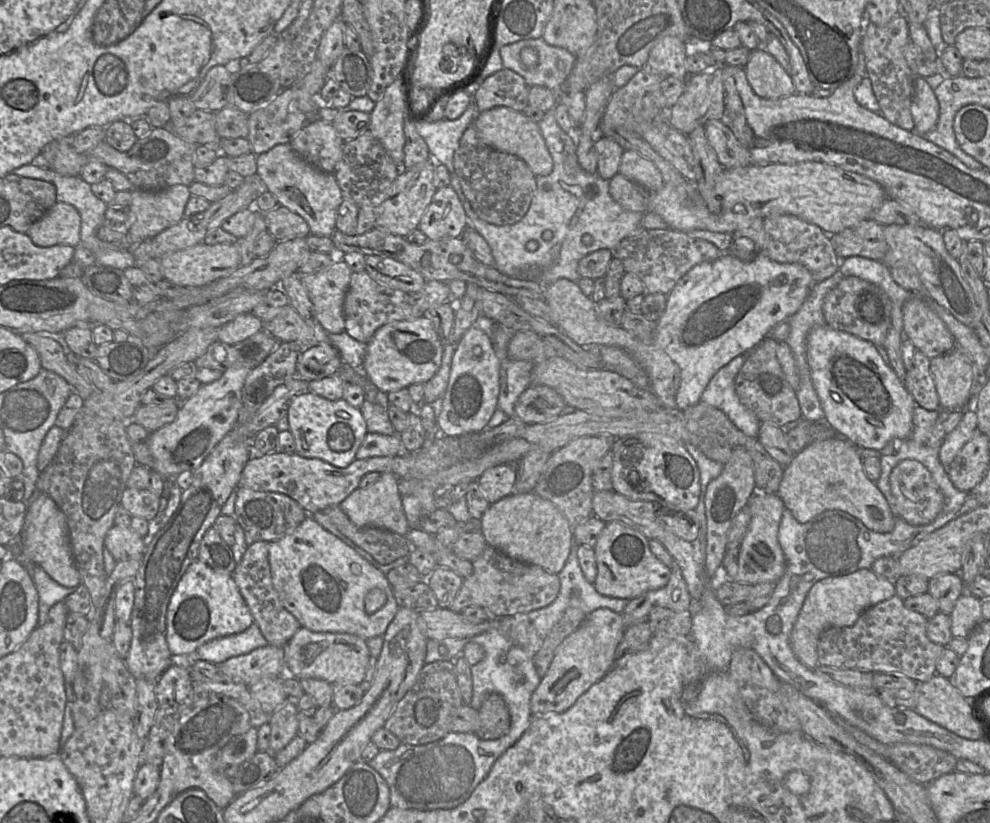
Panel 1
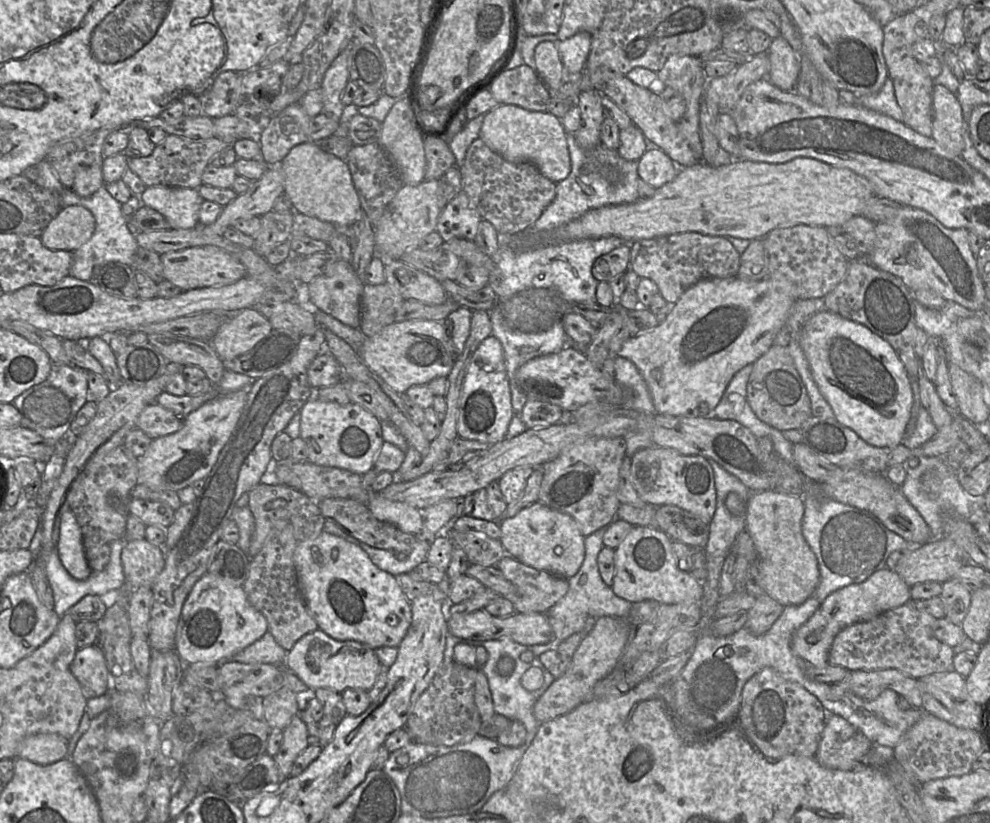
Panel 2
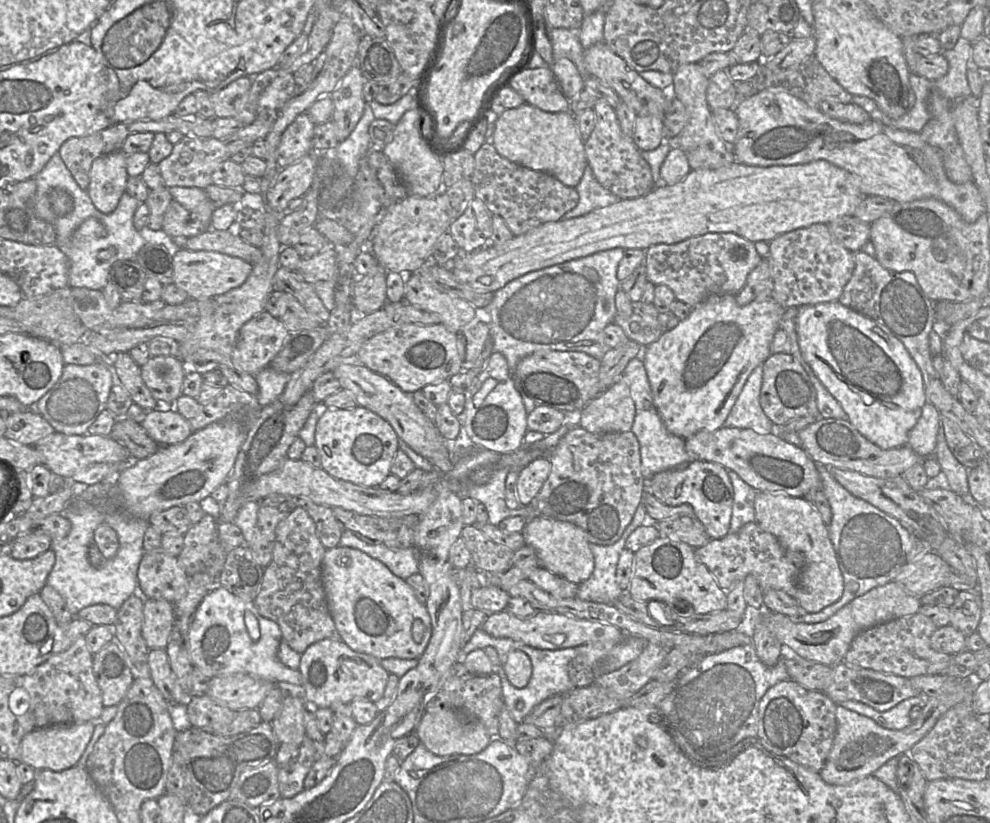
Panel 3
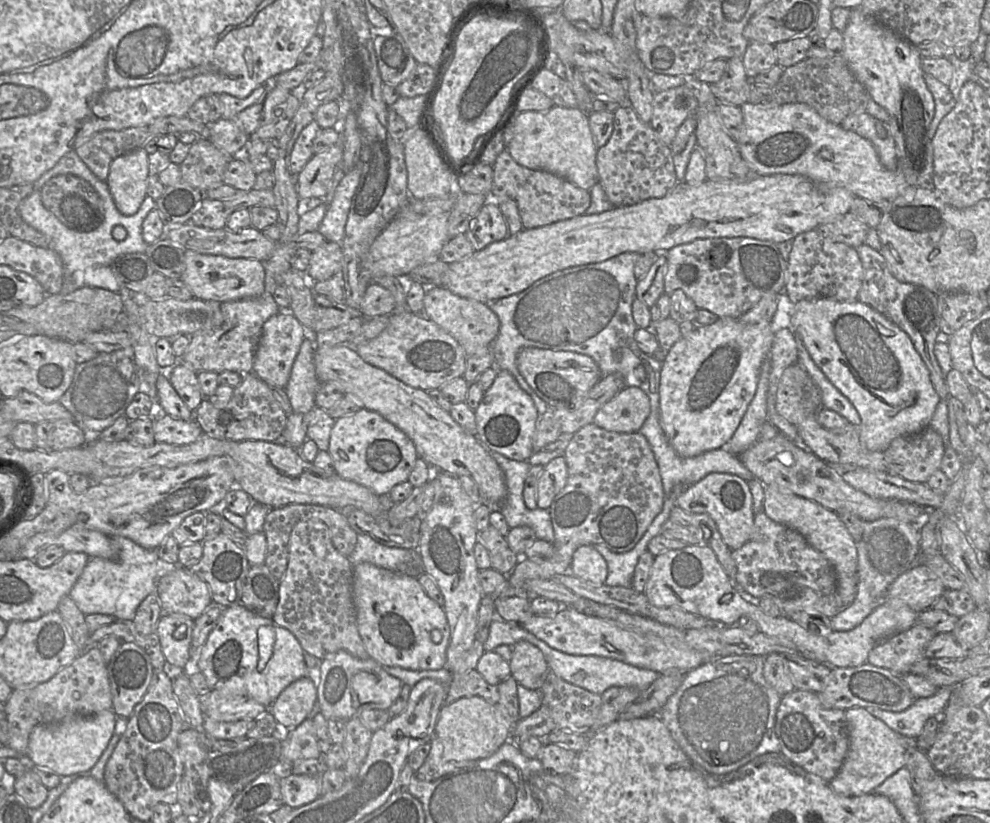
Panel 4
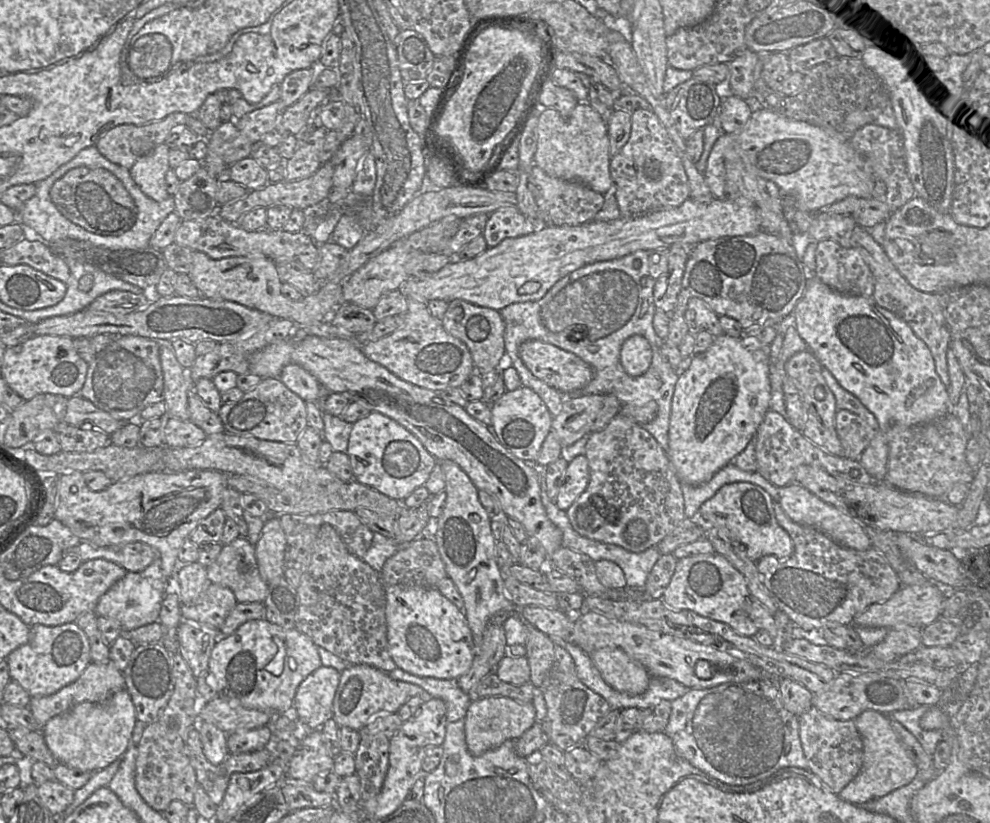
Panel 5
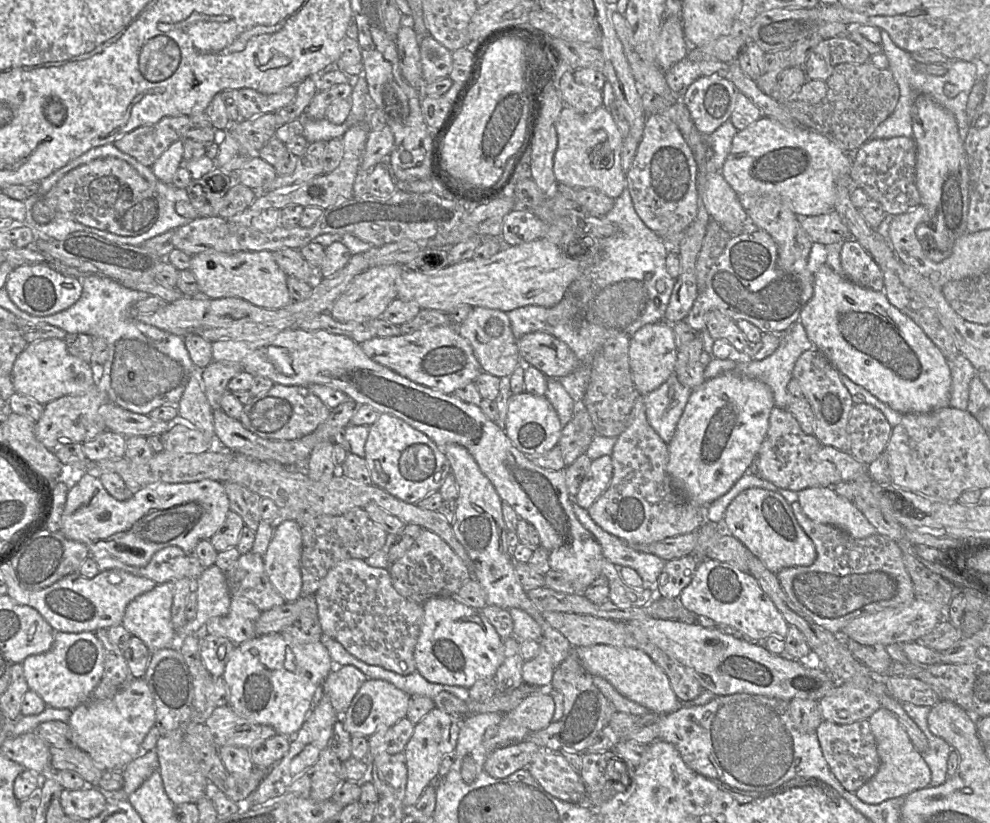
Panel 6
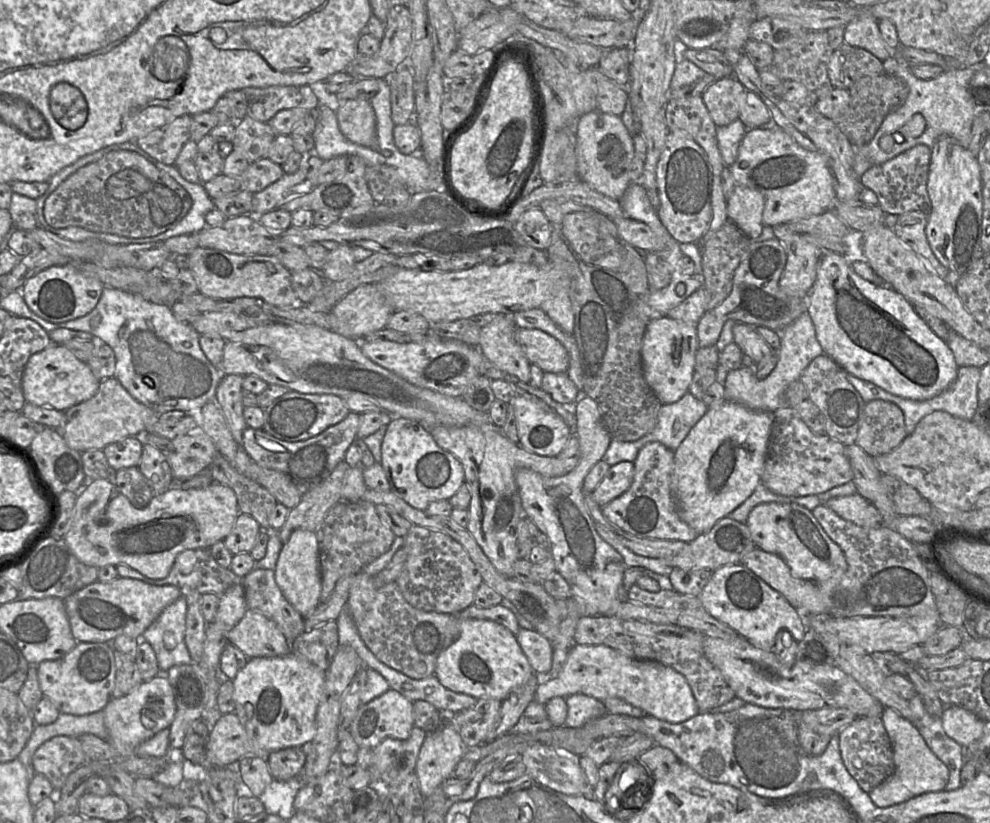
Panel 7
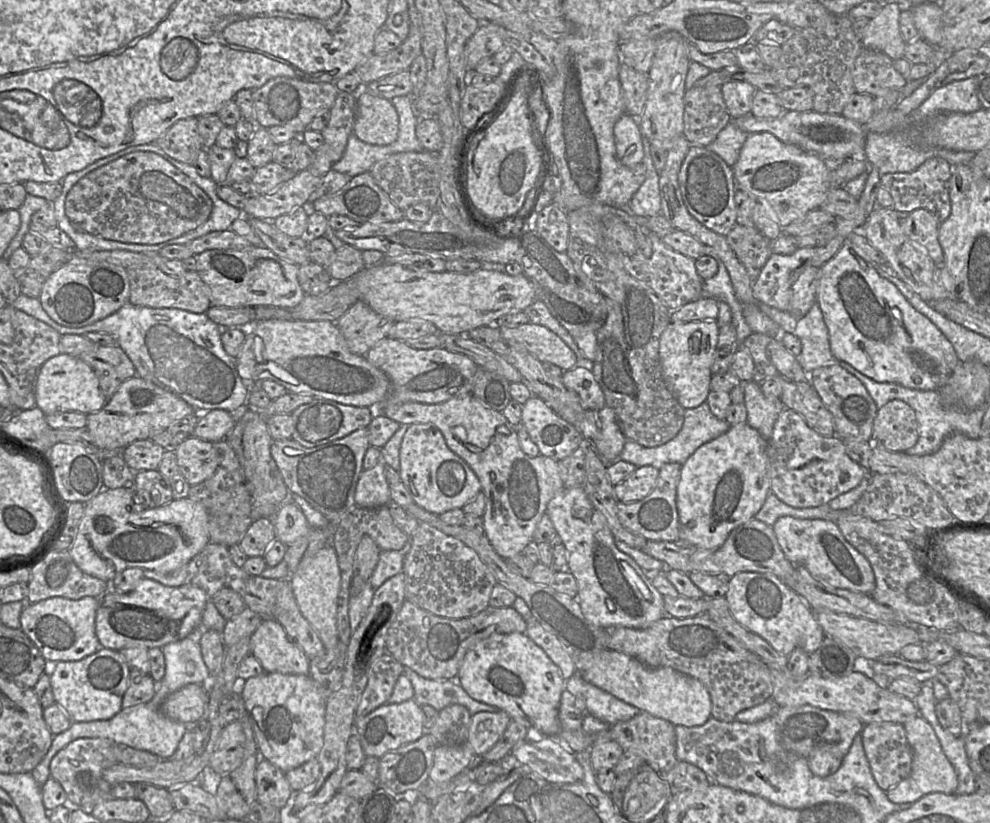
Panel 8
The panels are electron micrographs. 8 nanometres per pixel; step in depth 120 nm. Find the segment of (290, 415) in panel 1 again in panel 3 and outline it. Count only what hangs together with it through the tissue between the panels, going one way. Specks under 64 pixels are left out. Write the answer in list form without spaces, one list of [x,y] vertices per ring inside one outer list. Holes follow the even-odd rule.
[[[356,406],[351,409],[322,407],[315,429],[315,443],[320,457],[321,468],[336,479],[352,482],[357,485],[378,487],[391,474],[390,468],[399,450],[399,438],[391,425],[373,411]]]

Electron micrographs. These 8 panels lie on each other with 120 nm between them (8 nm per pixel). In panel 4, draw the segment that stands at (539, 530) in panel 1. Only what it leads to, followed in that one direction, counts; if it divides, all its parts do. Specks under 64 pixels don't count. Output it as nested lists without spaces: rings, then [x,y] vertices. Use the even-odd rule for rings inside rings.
[[[583,545],[573,553],[568,573],[585,581],[604,584],[608,566],[604,557],[592,545]]]

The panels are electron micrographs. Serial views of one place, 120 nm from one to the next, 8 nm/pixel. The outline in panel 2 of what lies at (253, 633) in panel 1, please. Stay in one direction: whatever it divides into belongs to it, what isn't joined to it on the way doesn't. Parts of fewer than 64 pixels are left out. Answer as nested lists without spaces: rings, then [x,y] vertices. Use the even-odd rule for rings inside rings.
[[[269,633],[237,653],[231,660],[246,664],[265,663],[286,668],[287,651]]]

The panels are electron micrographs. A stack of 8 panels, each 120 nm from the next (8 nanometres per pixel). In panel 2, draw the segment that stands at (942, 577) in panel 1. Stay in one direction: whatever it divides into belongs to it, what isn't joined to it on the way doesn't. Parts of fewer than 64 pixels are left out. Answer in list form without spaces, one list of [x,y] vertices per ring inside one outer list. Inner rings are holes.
[[[950,579],[942,583],[940,599],[943,602],[946,618],[956,625],[961,625],[970,607],[972,592]]]

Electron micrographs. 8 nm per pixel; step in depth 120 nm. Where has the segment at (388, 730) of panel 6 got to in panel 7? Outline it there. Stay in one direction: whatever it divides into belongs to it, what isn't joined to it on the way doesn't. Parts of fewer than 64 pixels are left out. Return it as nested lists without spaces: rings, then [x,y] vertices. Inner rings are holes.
[[[413,727],[405,740],[387,738],[372,749],[369,769],[372,779],[380,780],[385,787],[399,785],[415,773],[418,755],[426,732]]]

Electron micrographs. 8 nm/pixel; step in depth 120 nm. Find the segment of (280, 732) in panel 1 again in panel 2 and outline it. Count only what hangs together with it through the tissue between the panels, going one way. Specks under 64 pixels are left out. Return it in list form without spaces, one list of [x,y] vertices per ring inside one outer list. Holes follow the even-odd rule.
[[[298,715],[292,718],[290,724],[282,730],[282,734],[281,746],[273,757],[280,782],[291,776],[295,759],[309,745],[306,725]]]

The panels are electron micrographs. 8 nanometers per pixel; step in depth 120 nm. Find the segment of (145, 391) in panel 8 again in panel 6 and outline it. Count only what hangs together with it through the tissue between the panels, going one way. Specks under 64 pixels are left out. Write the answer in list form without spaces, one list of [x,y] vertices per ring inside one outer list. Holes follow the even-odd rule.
[[[94,385],[78,396],[64,396],[44,405],[40,419],[35,421],[35,436],[49,450],[62,443],[80,443],[106,431],[104,421],[98,414],[101,405],[108,403],[107,394]]]

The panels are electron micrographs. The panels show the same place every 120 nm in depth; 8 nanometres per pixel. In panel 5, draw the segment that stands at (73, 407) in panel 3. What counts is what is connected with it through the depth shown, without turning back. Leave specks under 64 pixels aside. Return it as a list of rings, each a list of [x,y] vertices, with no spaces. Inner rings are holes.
[[[134,335],[118,336],[88,364],[86,379],[79,396],[123,423],[138,420],[140,412],[150,404],[163,402],[164,379],[160,363],[159,342]]]

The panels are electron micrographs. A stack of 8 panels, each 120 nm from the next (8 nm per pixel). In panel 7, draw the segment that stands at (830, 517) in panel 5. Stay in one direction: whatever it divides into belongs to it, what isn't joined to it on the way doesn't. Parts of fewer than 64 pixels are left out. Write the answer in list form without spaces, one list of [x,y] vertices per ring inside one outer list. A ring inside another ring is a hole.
[[[857,493],[831,498],[825,505],[841,518],[857,526],[867,528],[882,526],[882,518],[876,507]]]

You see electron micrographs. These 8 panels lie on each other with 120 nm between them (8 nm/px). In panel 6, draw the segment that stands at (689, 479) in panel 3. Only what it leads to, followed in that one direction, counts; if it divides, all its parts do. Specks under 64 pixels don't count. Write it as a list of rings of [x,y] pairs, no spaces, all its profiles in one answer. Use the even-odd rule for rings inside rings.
[[[762,488],[742,491],[725,510],[721,524],[726,533],[737,538],[775,574],[783,568],[810,566],[815,561],[813,542],[797,522],[789,502],[775,492]]]

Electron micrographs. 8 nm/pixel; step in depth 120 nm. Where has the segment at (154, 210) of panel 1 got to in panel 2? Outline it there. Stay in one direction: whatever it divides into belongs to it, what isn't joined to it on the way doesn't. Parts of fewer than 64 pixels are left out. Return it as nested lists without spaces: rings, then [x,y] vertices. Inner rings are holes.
[[[152,186],[139,196],[142,206],[164,216],[170,229],[189,229],[199,225],[199,210],[204,201],[197,189]]]

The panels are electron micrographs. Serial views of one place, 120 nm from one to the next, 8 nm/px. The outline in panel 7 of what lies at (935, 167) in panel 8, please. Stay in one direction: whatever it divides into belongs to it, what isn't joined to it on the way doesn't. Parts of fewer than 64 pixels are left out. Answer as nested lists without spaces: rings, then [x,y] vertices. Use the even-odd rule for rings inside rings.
[[[916,145],[881,165],[874,165],[859,178],[862,187],[872,190],[878,198],[878,206],[885,214],[901,215],[909,211],[921,211],[928,215],[931,201],[927,192],[927,181],[931,160],[931,149]]]

